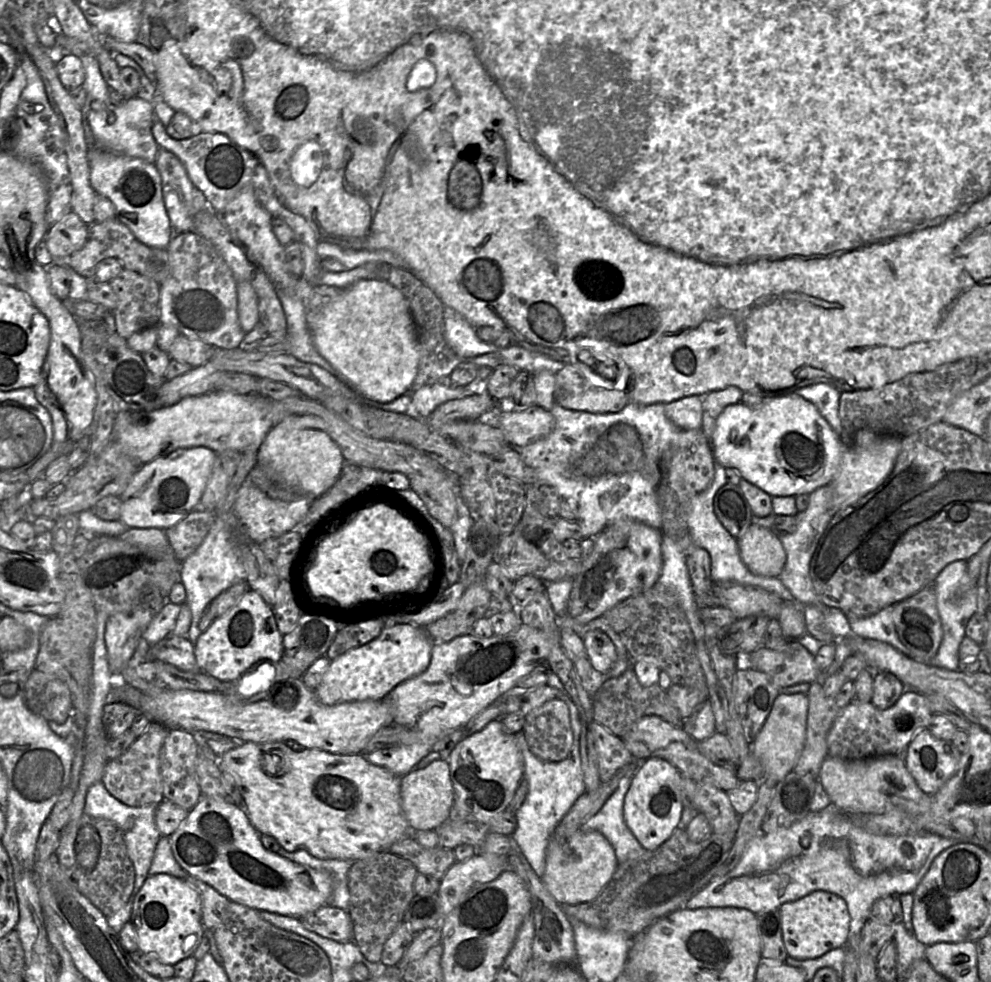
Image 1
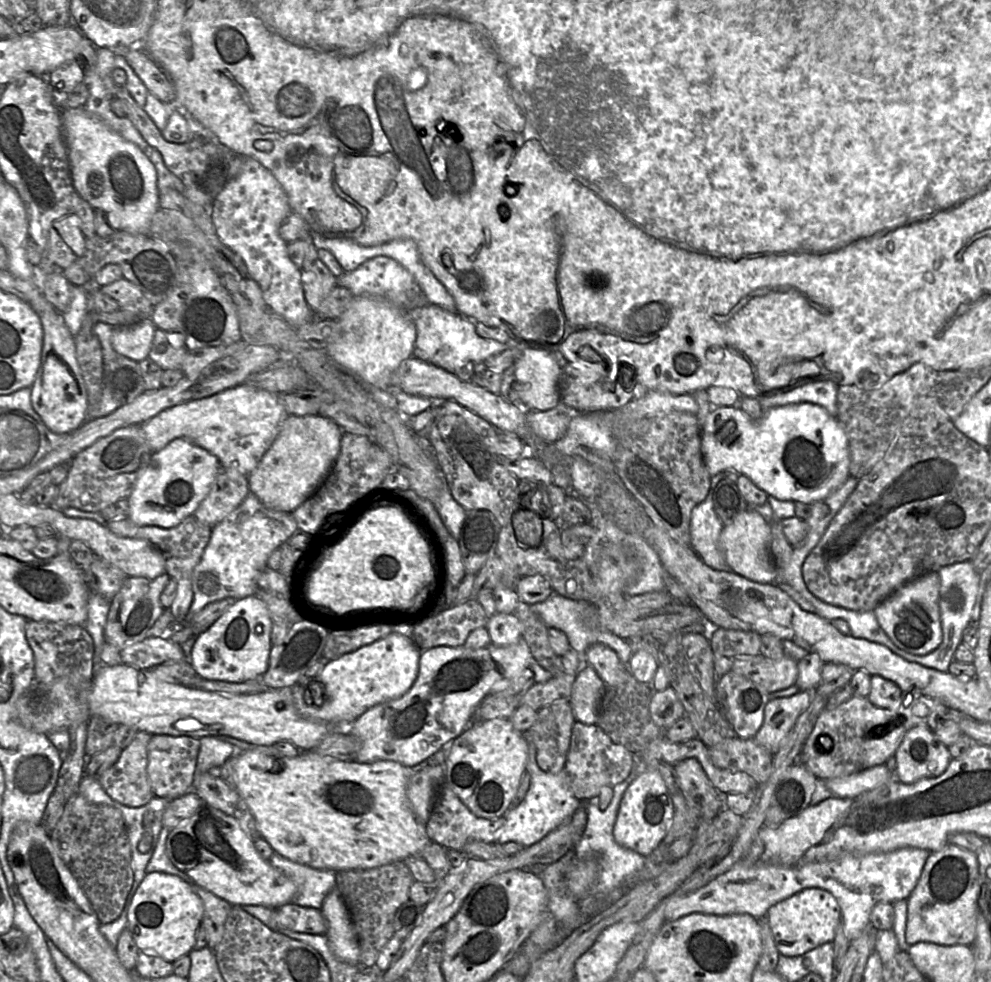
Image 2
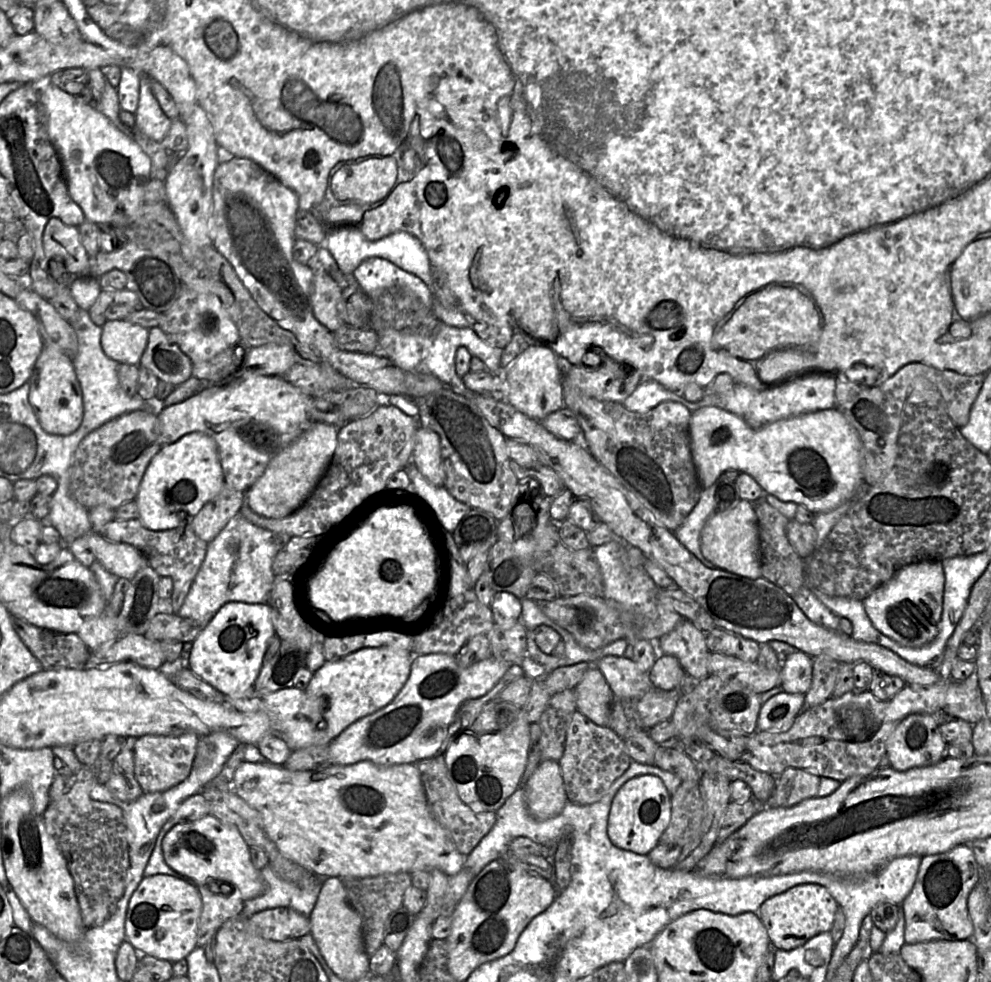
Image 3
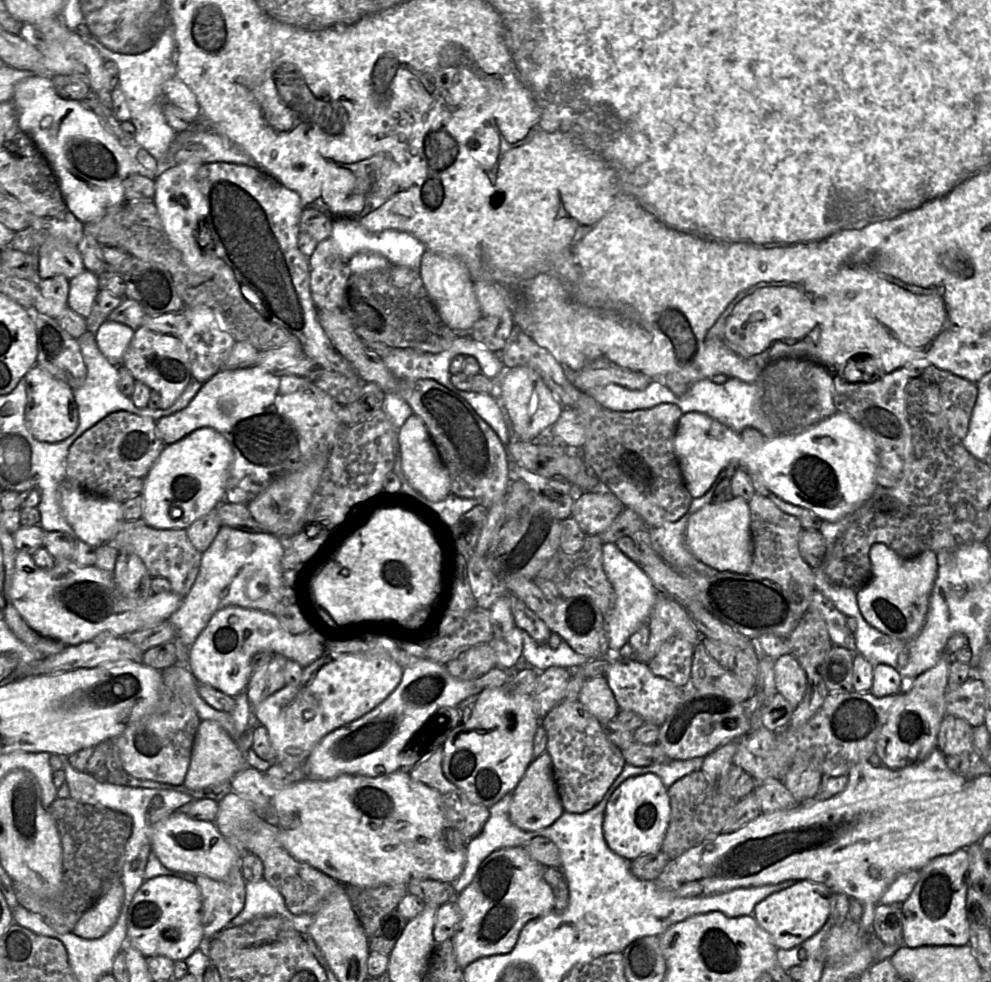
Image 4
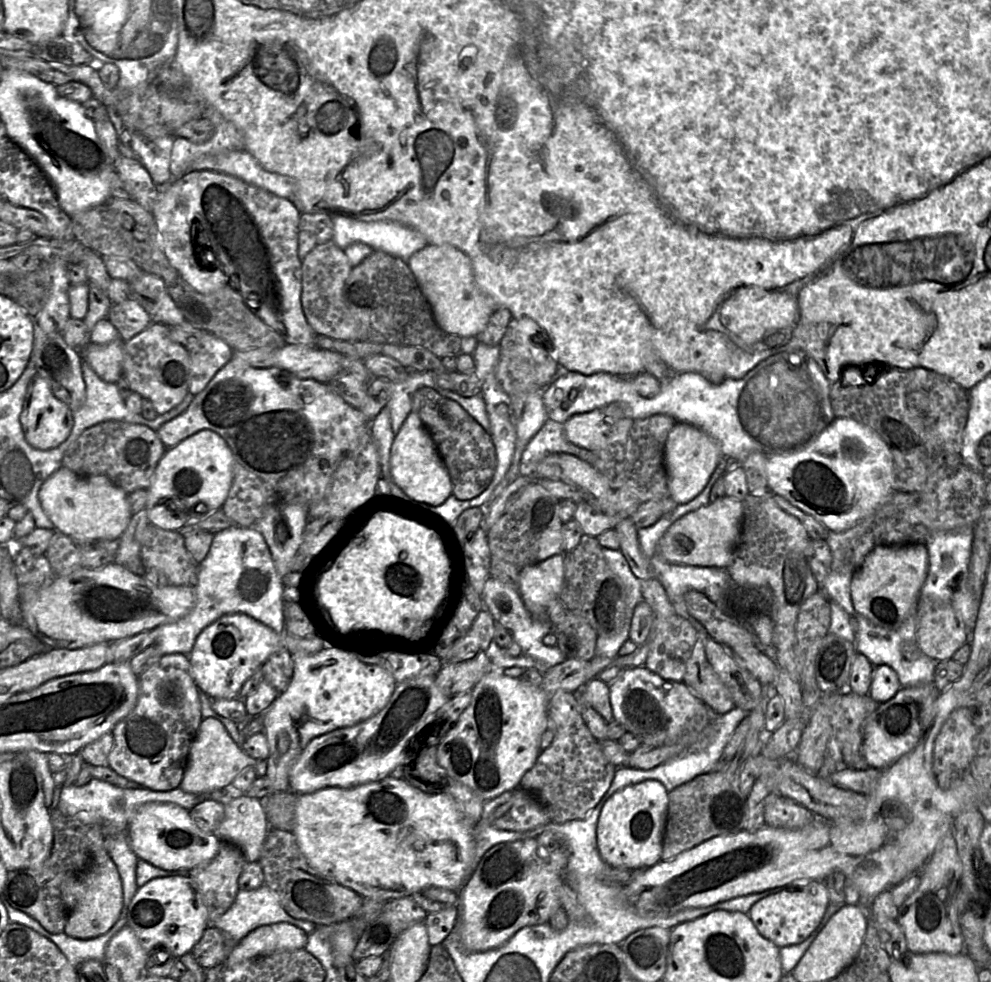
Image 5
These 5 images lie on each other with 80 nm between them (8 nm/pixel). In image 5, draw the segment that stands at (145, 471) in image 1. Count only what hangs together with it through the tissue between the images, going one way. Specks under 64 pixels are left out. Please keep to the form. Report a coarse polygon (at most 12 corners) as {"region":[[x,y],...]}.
{"region":[[212,430],[167,448],[145,509],[178,531],[222,508],[233,454]]}

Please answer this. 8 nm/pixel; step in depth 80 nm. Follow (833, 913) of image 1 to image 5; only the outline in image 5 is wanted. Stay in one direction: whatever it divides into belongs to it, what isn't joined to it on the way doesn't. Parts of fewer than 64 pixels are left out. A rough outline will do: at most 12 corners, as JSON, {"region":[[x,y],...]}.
{"region":[[795,880],[747,914],[782,948],[821,923],[824,881]]}

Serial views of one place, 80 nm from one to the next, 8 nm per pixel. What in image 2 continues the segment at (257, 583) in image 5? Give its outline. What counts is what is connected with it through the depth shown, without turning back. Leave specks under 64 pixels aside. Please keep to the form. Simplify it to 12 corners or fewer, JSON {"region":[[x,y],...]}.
{"region":[[249,492],[212,529],[192,573],[190,620],[256,595],[292,512]]}

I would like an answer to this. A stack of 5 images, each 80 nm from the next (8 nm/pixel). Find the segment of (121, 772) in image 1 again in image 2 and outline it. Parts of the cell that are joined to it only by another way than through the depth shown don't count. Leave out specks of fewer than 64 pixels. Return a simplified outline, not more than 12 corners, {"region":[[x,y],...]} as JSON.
{"region":[[137,732],[98,777],[125,806],[155,797],[147,775],[151,736]]}

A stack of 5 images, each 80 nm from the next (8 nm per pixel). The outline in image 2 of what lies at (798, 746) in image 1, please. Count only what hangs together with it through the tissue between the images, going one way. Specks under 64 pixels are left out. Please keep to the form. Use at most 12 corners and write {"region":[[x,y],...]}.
{"region":[[814,697],[770,699],[754,740],[776,754]]}

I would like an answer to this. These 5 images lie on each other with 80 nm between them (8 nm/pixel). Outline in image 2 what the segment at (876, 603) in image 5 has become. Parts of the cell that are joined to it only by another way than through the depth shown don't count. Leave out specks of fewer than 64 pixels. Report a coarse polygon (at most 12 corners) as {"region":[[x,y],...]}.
{"region":[[938,571],[902,585],[873,610],[899,648],[941,643]]}

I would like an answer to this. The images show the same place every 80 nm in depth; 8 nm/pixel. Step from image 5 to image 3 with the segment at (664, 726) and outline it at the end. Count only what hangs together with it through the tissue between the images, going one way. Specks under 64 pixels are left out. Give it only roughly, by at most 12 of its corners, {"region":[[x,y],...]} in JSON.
{"region":[[606,656],[594,664],[615,697],[641,699],[650,673],[633,660]]}

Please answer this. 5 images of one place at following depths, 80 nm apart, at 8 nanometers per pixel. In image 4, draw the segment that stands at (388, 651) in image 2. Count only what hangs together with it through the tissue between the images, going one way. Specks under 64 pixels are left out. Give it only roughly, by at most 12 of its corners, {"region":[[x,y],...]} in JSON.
{"region":[[326,653],[251,707],[276,763],[383,703],[387,654]]}

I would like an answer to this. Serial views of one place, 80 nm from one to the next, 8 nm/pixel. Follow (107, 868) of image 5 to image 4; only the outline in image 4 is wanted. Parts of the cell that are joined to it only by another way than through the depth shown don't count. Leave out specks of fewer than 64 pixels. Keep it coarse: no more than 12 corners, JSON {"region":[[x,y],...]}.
{"region":[[117,879],[81,916],[72,932],[102,937],[116,923],[124,885]]}

